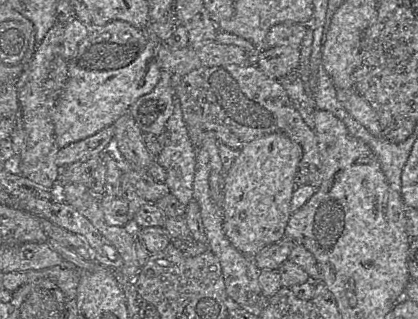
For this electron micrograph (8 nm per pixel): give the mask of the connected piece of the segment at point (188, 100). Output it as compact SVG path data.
M235 64L202 67L177 77L178 98L186 125L202 125L212 131L219 143L241 150L249 142L273 133L283 133L302 147L298 172L305 175L307 185L318 189L323 181L318 140L312 129L293 106L280 82L265 74L257 65Z

